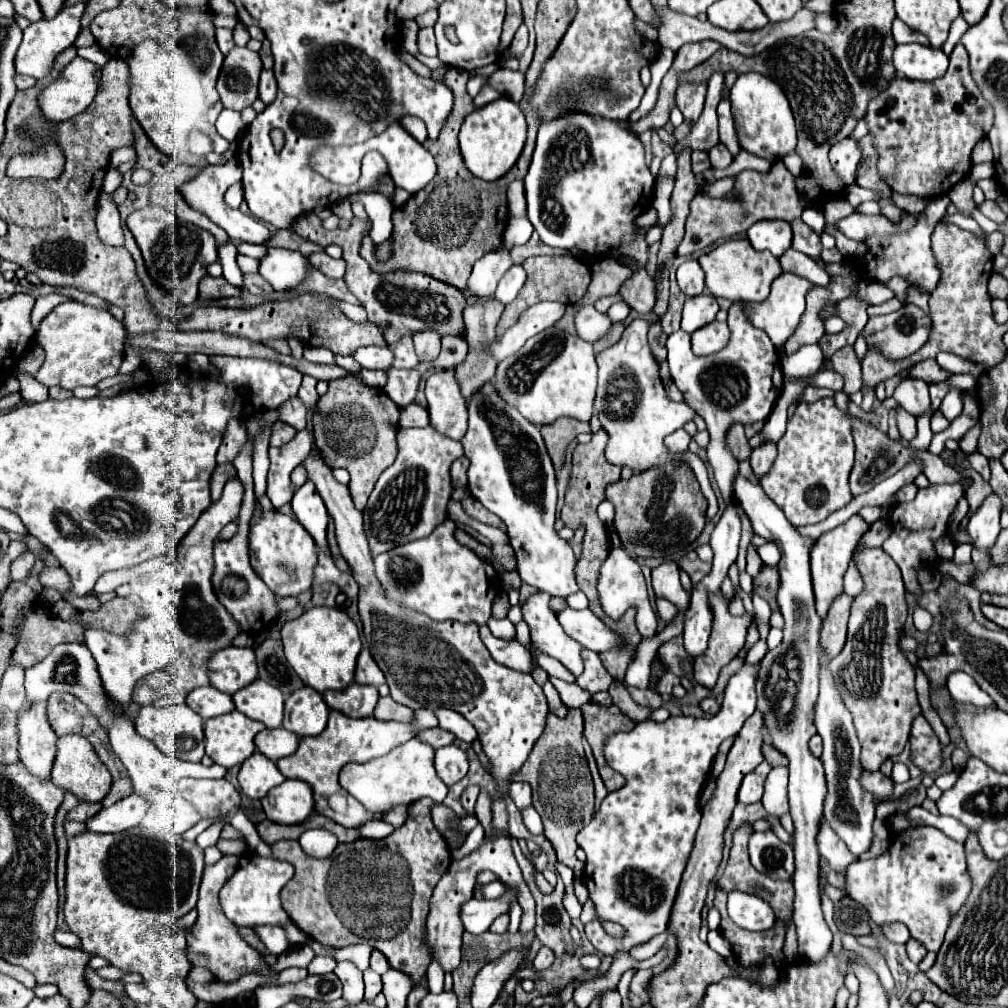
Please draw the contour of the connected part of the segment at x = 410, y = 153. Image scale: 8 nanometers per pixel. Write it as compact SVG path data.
M390 124L382 134L370 138L364 142L366 146L366 153L370 150L378 151L388 164L390 168L390 174L392 174L392 180L398 188L404 188L406 192L410 194L416 194L416 190L422 190L436 174L436 164L434 164L434 158L432 154L420 144L416 142L404 128L402 124Z

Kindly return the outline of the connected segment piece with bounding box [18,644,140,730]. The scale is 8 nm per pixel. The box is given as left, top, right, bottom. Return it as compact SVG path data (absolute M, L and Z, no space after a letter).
M60 644L60 646L56 646L56 648L50 652L50 656L46 656L42 662L38 662L36 666L32 666L32 668L26 670L26 702L22 704L22 710L18 710L18 714L24 712L24 710L28 710L34 702L44 702L54 690L56 690L56 692L68 692L68 694L74 694L76 698L80 698L80 700L90 708L90 712L96 714L96 718L100 720L100 724L104 726L104 730L110 730L110 726L112 726L118 718L128 718L130 722L134 722L134 718L136 718L136 714L138 714L138 710L140 710L140 706L138 706L136 702L130 702L130 704L126 704L126 706L118 706L114 700L108 700L110 696L106 694L106 690L102 690L102 680L98 678L98 666L96 666L96 662L94 662L90 650L88 650L84 644Z

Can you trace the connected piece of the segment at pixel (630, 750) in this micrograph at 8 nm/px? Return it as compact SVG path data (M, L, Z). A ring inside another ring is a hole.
M742 666L738 674L734 674L724 690L724 704L722 710L708 718L690 718L690 716L670 716L664 722L644 720L638 722L634 730L630 732L616 732L610 734L604 742L604 758L608 766L616 772L620 772L626 778L626 784L610 792L602 804L600 810L592 816L590 824L584 826L582 832L578 832L578 846L586 852L586 868L584 872L592 872L586 878L586 888L590 892L590 900L596 908L596 918L586 924L586 936L594 944L594 948L606 956L614 956L618 952L630 952L634 946L648 942L660 932L666 932L670 922L670 910L674 906L674 898L680 886L682 870L686 868L686 862L690 858L690 850L694 848L696 830L700 826L700 792L708 780L714 756L718 752L718 746L730 738L736 736L742 728L744 720L750 718L756 710L756 692L754 692L754 680L756 680L758 666ZM604 922L618 922L626 928L624 940L610 938L602 924Z

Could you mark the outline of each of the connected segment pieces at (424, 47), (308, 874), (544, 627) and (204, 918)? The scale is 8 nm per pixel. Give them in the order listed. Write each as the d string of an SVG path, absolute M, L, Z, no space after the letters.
M422 28L418 32L418 50L424 56L436 56L436 42L434 42L434 30L432 28Z
M430 798L416 800L414 804L408 806L408 818L406 818L406 822L404 822L398 830L394 830L394 834L390 834L390 836L386 836L386 838L382 838L382 840L364 840L364 838L360 838L360 840L354 840L354 842L348 842L348 844L338 844L336 850L334 850L334 854L330 854L330 858L310 858L310 856L300 848L300 844L298 844L296 840L280 840L280 842L272 844L274 858L286 860L286 862L290 862L290 864L294 866L294 878L284 886L284 890L282 890L282 894L280 894L282 906L284 906L284 910L288 912L290 920L292 920L298 928L302 928L306 936L310 936L312 940L318 940L318 942L324 944L324 946L344 948L344 946L350 946L350 944L368 944L368 946L380 950L380 952L388 958L390 968L398 970L398 972L404 972L406 976L410 976L412 982L414 982L414 986L422 984L422 982L426 980L426 968L428 968L428 964L430 964L430 954L428 954L428 950L426 950L426 946L424 946L426 914L428 914L428 906L430 906L430 898L432 898L434 886L438 884L438 880L442 878L442 874L448 870L448 866L450 866L450 862L452 862L452 854L450 854L448 842L444 840L444 836L442 836L442 834L434 828L434 824L432 824L432 804L436 804L436 802L432 802Z
M538 590L522 604L522 616L530 626L532 644L540 652L560 660L574 676L580 676L584 670L580 656L582 646L564 634L556 614L550 610L550 598L550 594Z
M222 856L220 862L204 868L200 898L198 898L198 906L196 906L198 908L198 920L194 922L194 926L190 926L190 930L186 934L188 960L192 966L200 966L200 968L210 970L214 974L214 980L218 980L222 984L232 984L244 974L258 974L264 978L262 986L276 986L278 974L268 966L268 962L264 960L264 956L258 950L254 950L250 944L246 944L242 940L238 926L232 924L224 916L224 912L218 904L218 892L226 884L226 880L234 874L236 866L238 866L238 856Z

